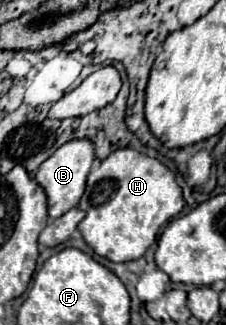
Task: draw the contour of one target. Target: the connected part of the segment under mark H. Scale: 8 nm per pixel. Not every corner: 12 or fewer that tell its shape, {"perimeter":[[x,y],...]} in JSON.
{"perimeter":[[117,149],[89,173],[79,231],[97,255],[145,255],[179,215],[173,171]]}

